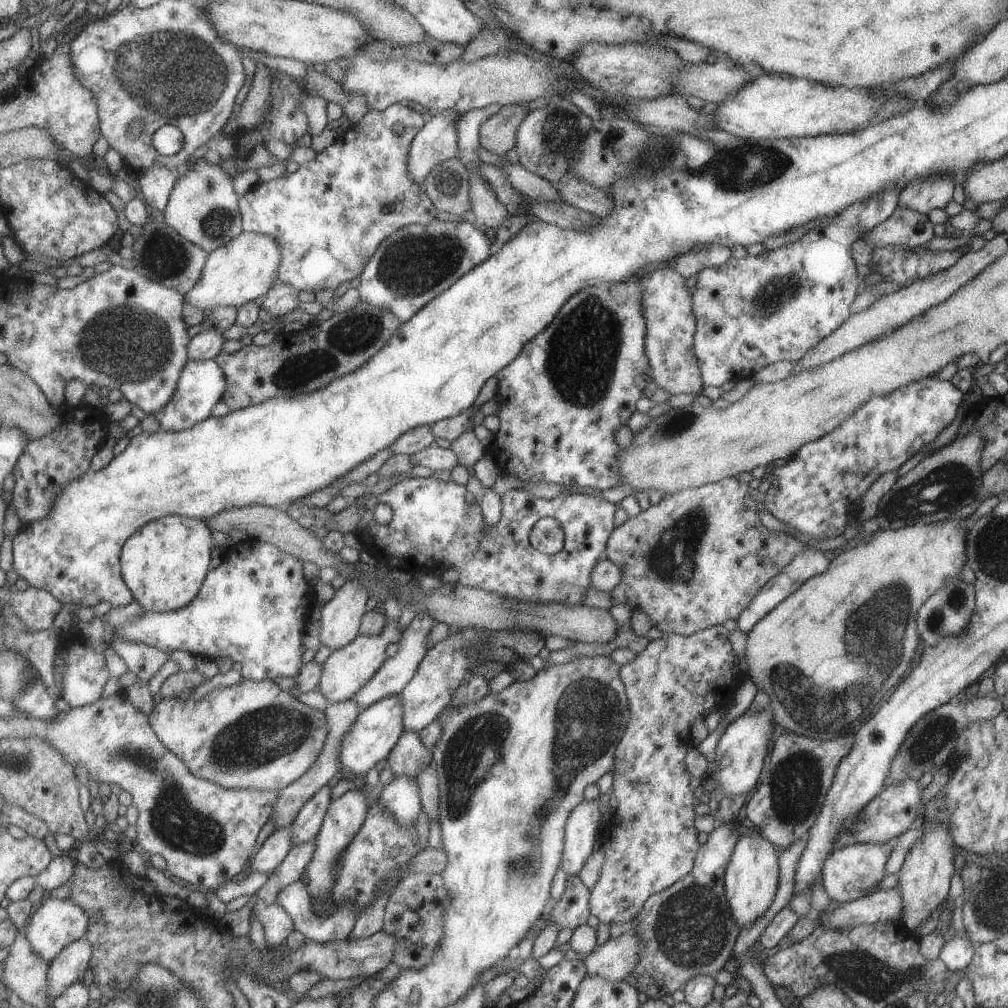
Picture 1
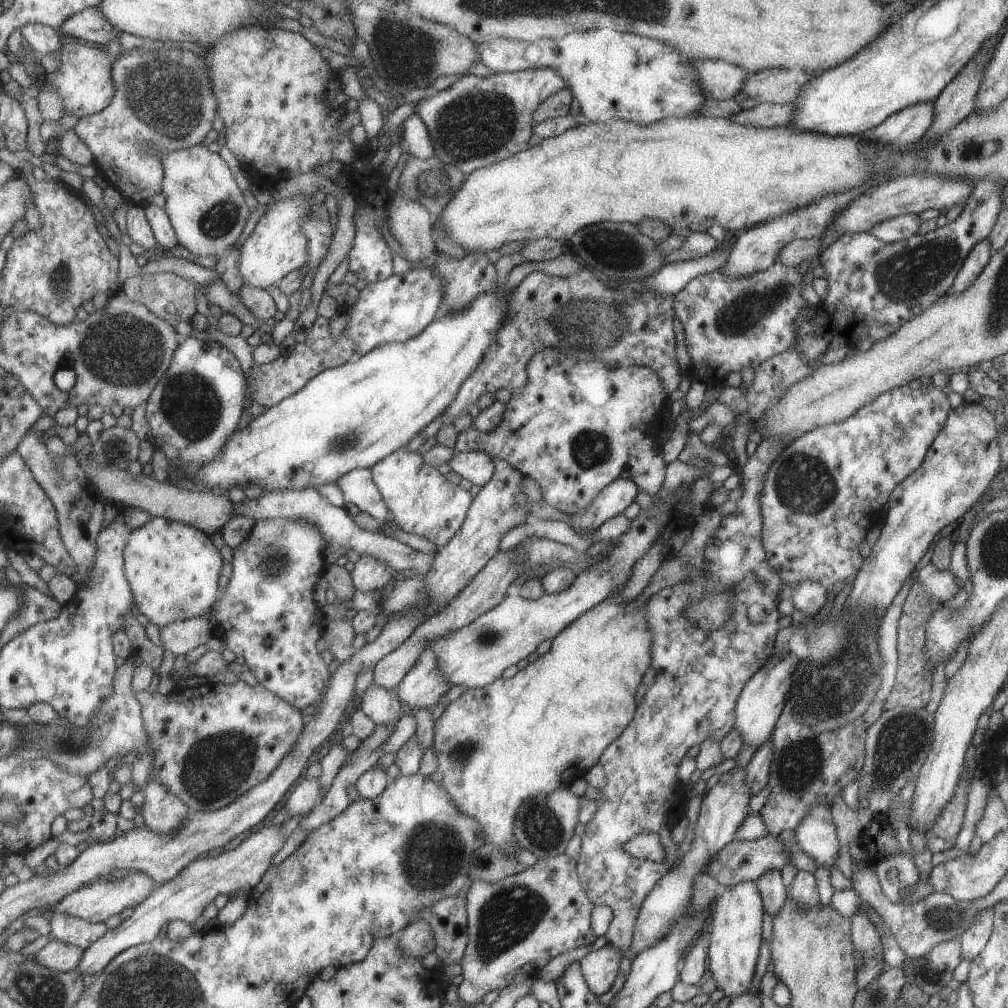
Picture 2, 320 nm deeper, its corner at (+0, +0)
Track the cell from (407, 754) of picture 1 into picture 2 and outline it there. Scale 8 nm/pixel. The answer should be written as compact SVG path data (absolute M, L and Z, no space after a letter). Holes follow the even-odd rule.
M371 683L359 698L360 709L376 724L394 724L401 714L400 700L395 689L386 689Z

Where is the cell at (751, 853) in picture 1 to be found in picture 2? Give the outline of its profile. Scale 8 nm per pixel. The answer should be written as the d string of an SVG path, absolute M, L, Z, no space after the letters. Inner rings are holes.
M743 881L733 886L721 888L711 904L711 914L706 924L709 928L706 970L707 976L712 976L715 981L715 990L721 991L723 997L734 999L745 993L753 993L750 992L750 984L754 977L757 954L762 940L761 916L763 912L765 910L761 895L753 881Z

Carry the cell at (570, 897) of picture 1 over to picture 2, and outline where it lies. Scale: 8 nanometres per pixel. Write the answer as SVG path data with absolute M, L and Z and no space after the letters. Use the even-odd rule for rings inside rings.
M563 853L537 859L529 867L521 867L519 872L498 881L473 879L469 882L465 895L466 945L459 962L462 981L457 987L457 996L463 1003L474 1005L481 1002L483 995L491 990L501 991L517 973L525 969L529 970L534 980L552 958L590 945L596 939L589 916L593 904L579 884L575 865L576 860Z

